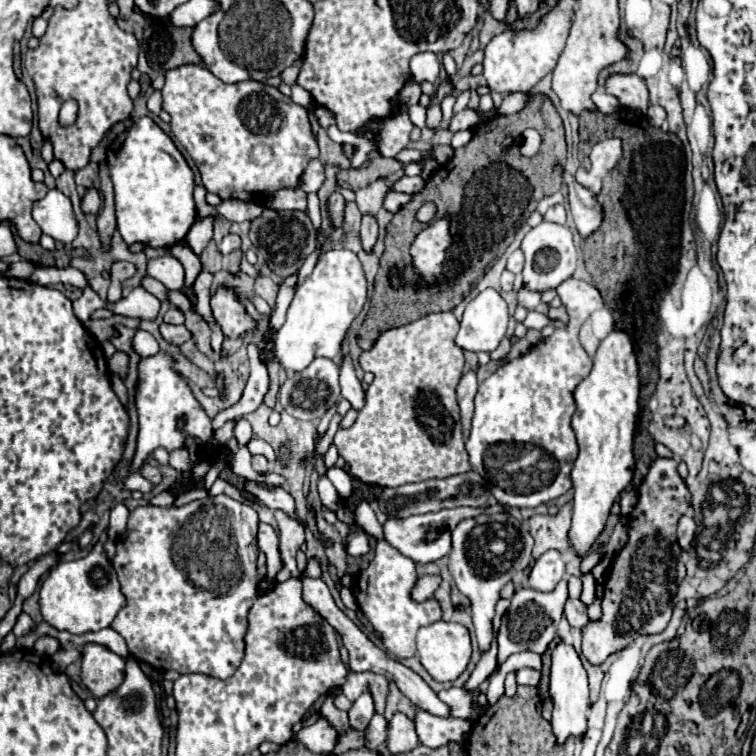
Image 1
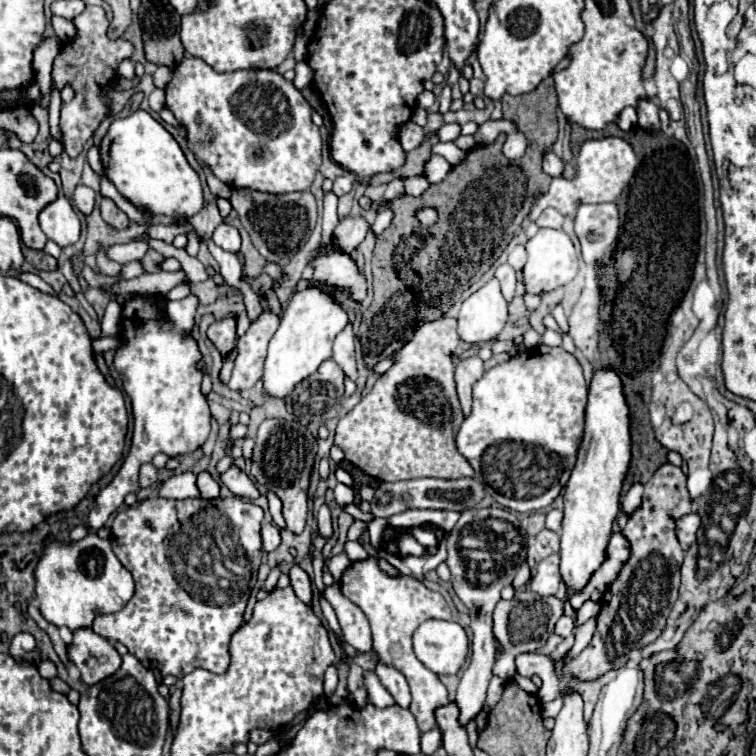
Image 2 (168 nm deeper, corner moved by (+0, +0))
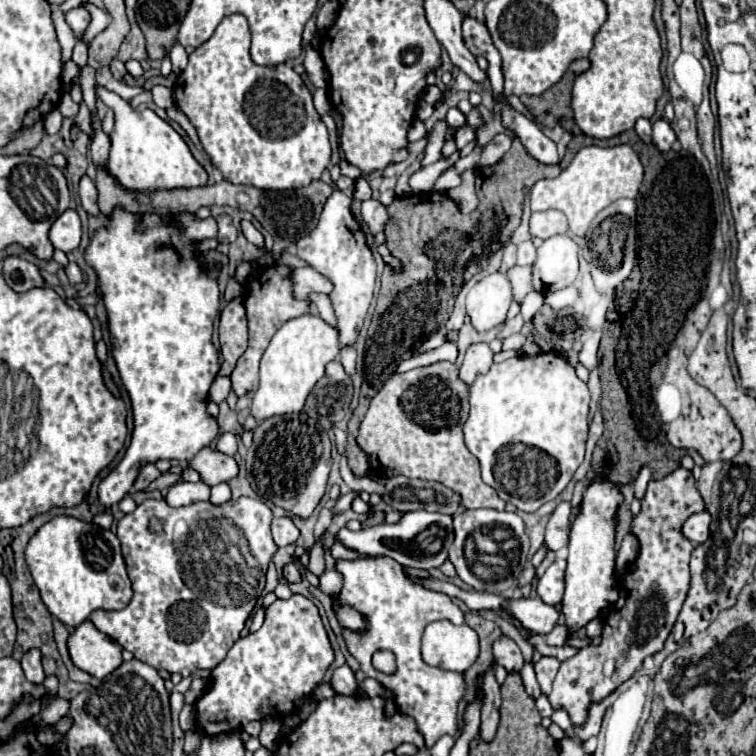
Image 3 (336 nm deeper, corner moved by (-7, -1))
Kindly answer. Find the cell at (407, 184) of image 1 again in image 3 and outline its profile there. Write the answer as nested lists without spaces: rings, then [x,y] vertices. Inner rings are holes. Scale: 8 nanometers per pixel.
[[[455,151],[455,153],[453,153],[451,157],[447,157],[447,159],[443,157],[441,161],[433,163],[433,165],[421,167],[417,173],[411,175],[411,181],[409,181],[411,189],[413,189],[415,193],[429,193],[429,191],[435,187],[435,181],[439,179],[439,175],[441,175],[447,167],[451,167],[457,159],[459,159],[459,151]]]

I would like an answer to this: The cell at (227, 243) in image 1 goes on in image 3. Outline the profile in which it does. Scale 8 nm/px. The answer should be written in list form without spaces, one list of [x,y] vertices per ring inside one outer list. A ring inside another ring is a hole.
[[[227,215],[219,217],[219,233],[217,233],[217,241],[219,243],[233,243],[237,239],[237,229],[233,227],[231,219]]]

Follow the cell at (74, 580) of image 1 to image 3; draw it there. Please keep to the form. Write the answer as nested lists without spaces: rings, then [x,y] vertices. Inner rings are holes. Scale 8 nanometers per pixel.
[[[55,517],[31,537],[25,559],[43,603],[55,619],[69,627],[81,625],[97,609],[125,609],[133,597],[117,535],[93,523],[83,523],[73,517]]]

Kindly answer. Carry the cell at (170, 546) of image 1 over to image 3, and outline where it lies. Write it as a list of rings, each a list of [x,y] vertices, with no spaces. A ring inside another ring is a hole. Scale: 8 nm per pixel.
[[[251,497],[231,499],[223,505],[195,501],[177,509],[169,507],[165,499],[143,501],[133,513],[117,521],[117,537],[135,595],[125,609],[97,609],[89,619],[101,633],[115,639],[123,649],[157,671],[167,669],[169,673],[191,677],[199,671],[213,669],[241,637],[245,621],[263,593],[265,571],[277,551],[269,529],[271,517],[271,509],[263,501]]]

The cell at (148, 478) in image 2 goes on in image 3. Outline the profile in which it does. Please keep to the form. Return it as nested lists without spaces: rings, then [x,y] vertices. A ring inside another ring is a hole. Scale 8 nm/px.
[[[153,463],[145,465],[145,467],[141,469],[141,473],[139,473],[137,481],[135,481],[135,489],[137,489],[137,491],[143,491],[143,489],[145,489],[151,481],[155,481],[159,475],[161,475],[161,471],[159,471]]]

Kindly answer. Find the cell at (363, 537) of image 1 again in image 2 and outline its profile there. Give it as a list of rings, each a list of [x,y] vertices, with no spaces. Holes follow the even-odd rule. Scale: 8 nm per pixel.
[[[346,542],[346,554],[348,554],[348,558],[352,560],[352,562],[356,562],[356,560],[366,560],[368,558],[368,554],[366,554],[366,550],[360,546],[360,542]]]

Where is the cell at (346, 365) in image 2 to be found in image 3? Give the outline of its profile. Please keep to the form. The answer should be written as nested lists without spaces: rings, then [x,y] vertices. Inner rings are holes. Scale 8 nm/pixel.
[[[335,189],[331,193],[331,197],[327,199],[327,203],[323,207],[323,213],[319,217],[317,227],[307,237],[303,237],[303,239],[297,241],[297,255],[309,267],[313,267],[315,271],[319,271],[323,277],[327,277],[333,283],[333,291],[329,293],[329,297],[331,297],[333,311],[335,311],[335,317],[337,317],[337,329],[339,329],[339,335],[341,335],[341,345],[343,347],[355,345],[357,337],[359,337],[359,331],[363,327],[369,303],[373,299],[373,289],[375,289],[375,259],[373,259],[371,249],[365,245],[365,235],[363,235],[361,227],[357,225],[357,221],[351,215],[351,197],[347,197],[339,189]]]

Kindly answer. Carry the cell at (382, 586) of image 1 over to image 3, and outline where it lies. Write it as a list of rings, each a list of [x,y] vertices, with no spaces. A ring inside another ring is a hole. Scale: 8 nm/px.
[[[367,557],[357,561],[337,561],[337,571],[343,575],[345,583],[339,591],[339,603],[349,603],[361,611],[369,621],[369,631],[353,633],[342,628],[346,646],[353,657],[361,663],[367,677],[379,681],[383,687],[395,693],[395,705],[401,713],[411,715],[425,737],[425,745],[431,747],[441,735],[457,733],[457,705],[465,695],[465,681],[461,673],[451,673],[443,669],[429,667],[421,659],[421,635],[425,625],[439,619],[463,623],[463,611],[443,593],[429,591],[415,585],[397,561],[389,557]],[[377,651],[391,651],[397,659],[397,671],[387,675],[373,667],[371,657]]]

